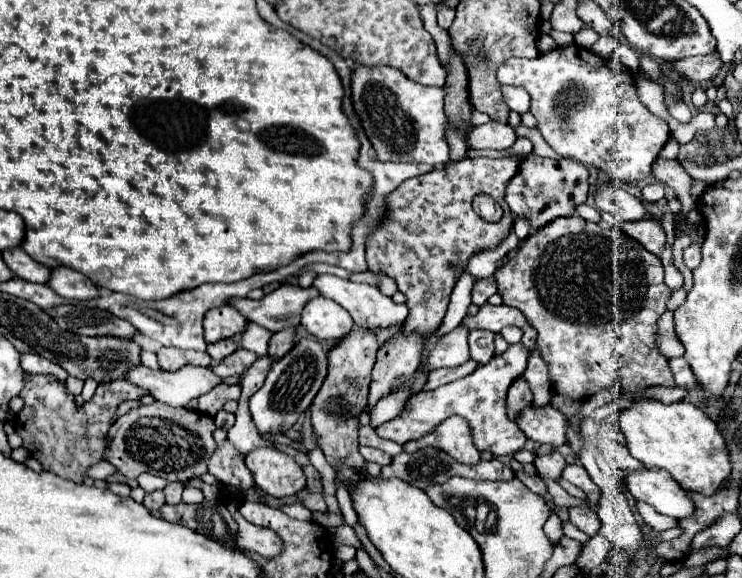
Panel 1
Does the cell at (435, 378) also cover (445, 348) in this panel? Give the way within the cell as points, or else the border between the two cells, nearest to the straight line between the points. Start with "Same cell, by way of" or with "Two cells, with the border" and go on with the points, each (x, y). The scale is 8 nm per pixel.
Two cells, with the border (425, 373), (430, 372), (432, 369), (458, 367), (458, 365), (463, 365), (464, 363), (466, 363), (466, 361), (469, 361), (471, 358)

